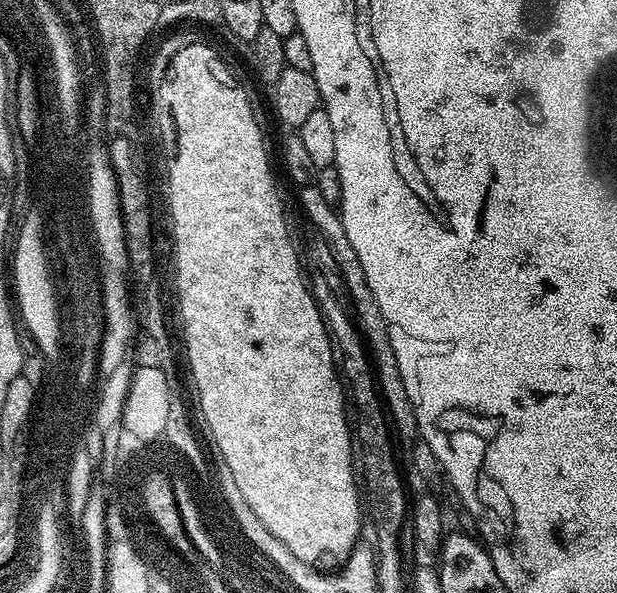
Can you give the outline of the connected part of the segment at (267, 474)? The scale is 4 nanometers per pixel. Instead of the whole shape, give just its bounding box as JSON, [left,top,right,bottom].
[159,44,362,564]

